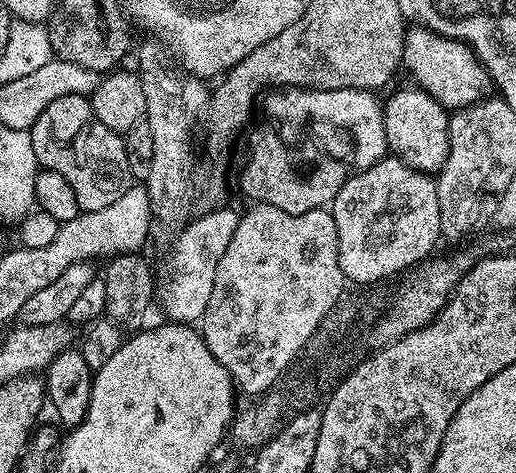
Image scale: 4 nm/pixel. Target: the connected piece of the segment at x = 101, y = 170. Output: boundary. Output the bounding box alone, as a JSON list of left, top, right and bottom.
[29,95,133,212]

